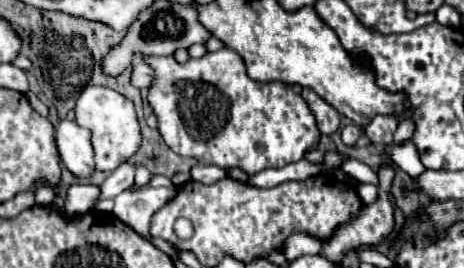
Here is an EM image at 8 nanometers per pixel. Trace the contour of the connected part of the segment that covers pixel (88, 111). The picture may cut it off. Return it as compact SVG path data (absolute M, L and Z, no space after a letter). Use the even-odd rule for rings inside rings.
M88 86L80 94L74 112L76 112L76 124L82 128L88 128L92 132L96 170L112 172L138 152L140 142L142 142L142 134L140 134L140 126L136 120L134 104L126 96L122 96L120 92L110 90L106 86Z

